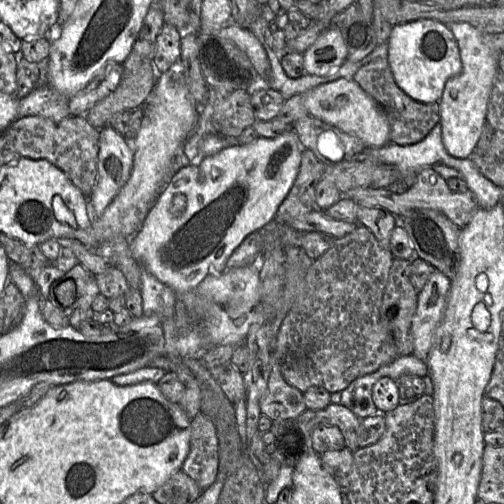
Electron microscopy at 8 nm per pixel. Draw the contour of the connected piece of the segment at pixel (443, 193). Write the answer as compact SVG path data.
M432 167L421 169L416 175L416 181L410 189L403 194L392 193L387 188L374 188L372 186L353 188L342 194L358 205L366 207L381 207L388 210L392 215L401 218L410 210L416 208L430 208L443 213L459 228L464 227L480 208L473 194L468 190L464 193L456 193L449 189L447 180L438 174Z

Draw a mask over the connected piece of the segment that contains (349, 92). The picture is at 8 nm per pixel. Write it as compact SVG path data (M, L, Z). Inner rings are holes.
M341 78L321 84L302 95L309 115L354 135L367 147L379 148L389 144L390 125L384 110L353 79Z

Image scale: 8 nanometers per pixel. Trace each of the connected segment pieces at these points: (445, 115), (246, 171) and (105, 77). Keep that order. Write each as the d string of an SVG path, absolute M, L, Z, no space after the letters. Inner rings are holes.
M468 23L449 24L460 52L462 70L444 85L440 105L440 125L445 149L454 157L469 158L475 150L486 122L487 106L500 53L487 44L485 34Z
M289 130L275 138L258 137L251 143L243 145L229 145L217 154L205 157L198 164L189 165L173 174L165 185L148 216L137 233L129 238L130 249L133 256L142 266L154 275L159 281L172 288L177 295L183 295L193 291L206 277L219 275L227 270L227 260L236 248L252 233L259 231L265 225L275 219L280 204L288 195L295 179L298 175L302 152L306 150L302 147L299 138L294 130Z
M107 64L83 89L68 98L70 115L84 116L96 103L114 92L122 78L122 64Z

